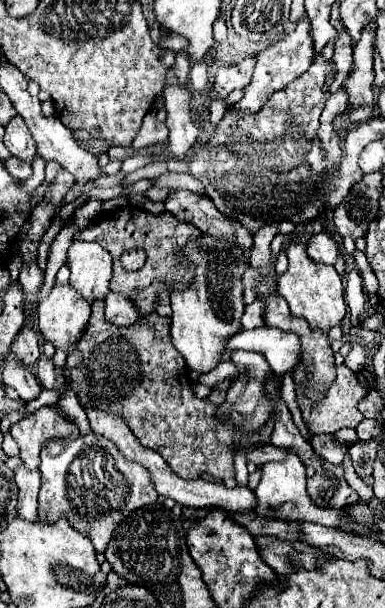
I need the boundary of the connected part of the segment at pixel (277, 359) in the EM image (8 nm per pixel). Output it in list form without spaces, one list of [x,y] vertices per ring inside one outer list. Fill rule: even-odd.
[[[261,326],[253,330],[241,328],[239,332],[235,332],[225,340],[225,348],[261,352],[269,360],[269,366],[273,368],[273,372],[277,372],[277,376],[295,370],[301,354],[297,334],[271,326]]]

